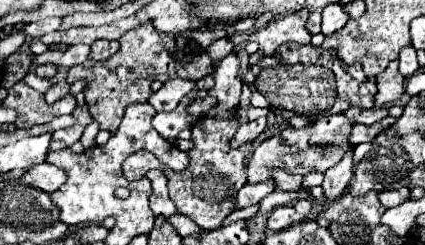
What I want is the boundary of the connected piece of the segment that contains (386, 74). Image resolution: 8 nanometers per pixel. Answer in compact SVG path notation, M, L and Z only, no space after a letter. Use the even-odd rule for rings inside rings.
M397 61L389 63L389 67L375 77L375 81L377 81L375 107L383 107L385 103L397 101L405 93L405 77L397 71Z

